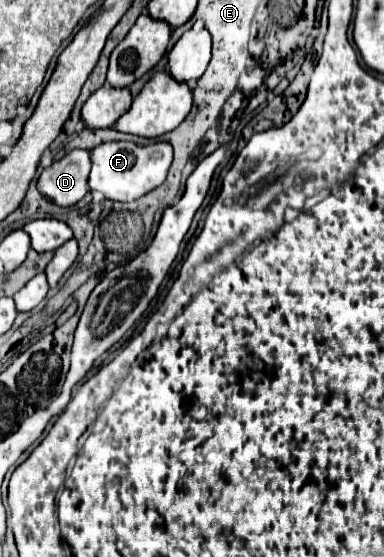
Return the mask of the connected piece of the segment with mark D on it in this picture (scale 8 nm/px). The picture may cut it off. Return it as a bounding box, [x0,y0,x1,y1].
[38,150,90,206]

